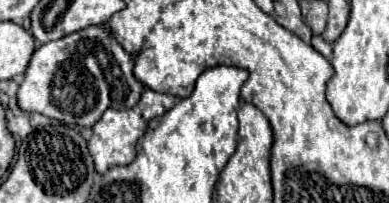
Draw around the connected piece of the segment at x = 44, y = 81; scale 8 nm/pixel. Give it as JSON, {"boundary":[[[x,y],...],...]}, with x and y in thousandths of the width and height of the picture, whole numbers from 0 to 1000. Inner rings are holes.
{"boundary":[[[226,133],[206,163],[180,163],[175,182],[159,182],[154,202],[129,202],[123,222],[108,222],[82,271],[82,300],[67,340],[67,389],[46,438],[46,517],[57,547],[72,557],[103,557],[129,586],[149,586],[170,616],[206,616],[206,626],[237,626],[272,537],[339,537],[355,517],[370,419],[344,379],[344,320],[350,271],[329,261],[303,192],[293,182],[283,133]],[[247,232],[267,232],[278,271],[272,330],[247,281]]]}

